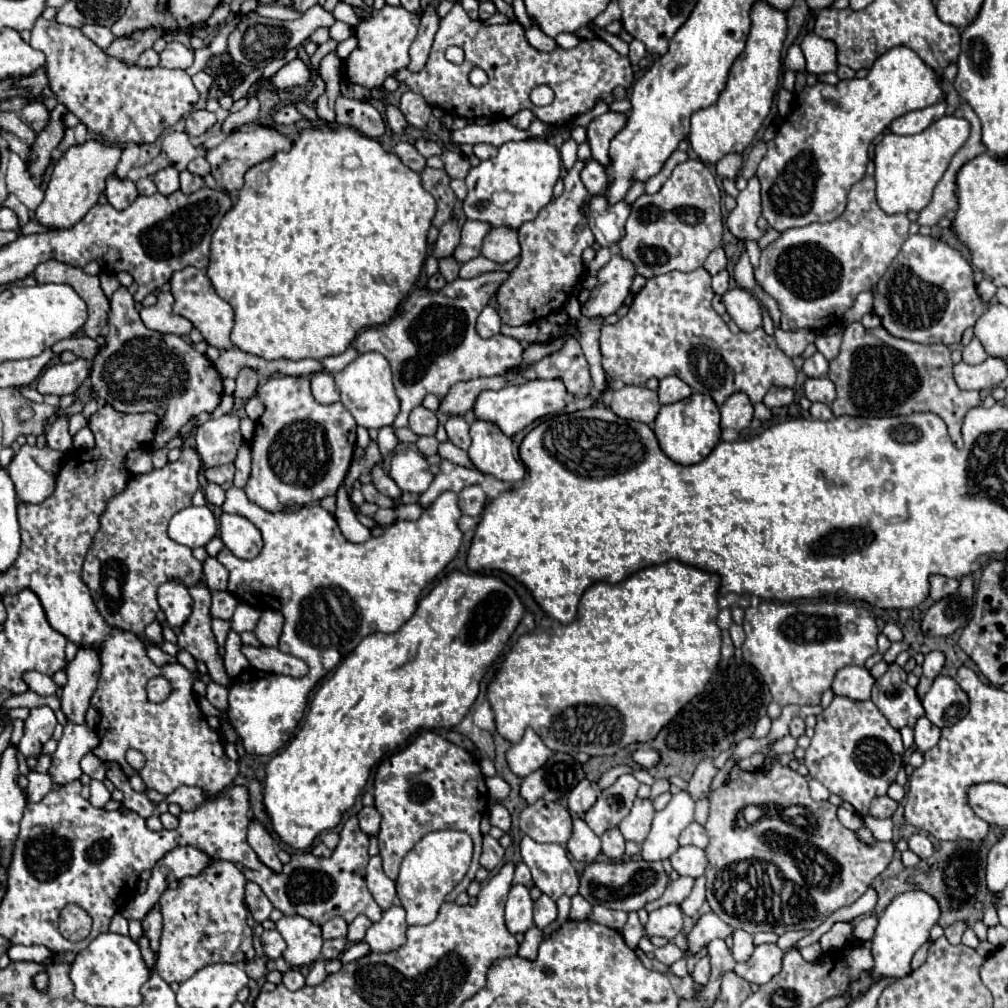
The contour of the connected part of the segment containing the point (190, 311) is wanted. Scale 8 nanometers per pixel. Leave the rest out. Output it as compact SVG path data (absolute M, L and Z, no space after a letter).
M184 267L184 269L172 273L170 285L172 285L170 291L174 295L174 311L178 315L186 317L188 321L192 321L192 325L204 335L208 345L218 347L218 349L232 349L230 331L232 331L232 323L234 323L234 311L228 301L224 301L216 295L208 275L196 267Z

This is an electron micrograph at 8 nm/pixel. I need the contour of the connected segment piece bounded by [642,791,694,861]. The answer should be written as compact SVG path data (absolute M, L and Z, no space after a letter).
M688 791L674 793L670 803L662 811L656 811L656 815L654 815L652 829L646 837L646 841L642 843L642 859L644 861L664 861L664 859L668 859L680 847L678 845L678 835L692 821L694 821L694 799L692 799L692 795L688 795Z

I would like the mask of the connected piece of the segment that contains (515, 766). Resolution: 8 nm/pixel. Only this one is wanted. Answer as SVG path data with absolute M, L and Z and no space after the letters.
M528 727L522 741L510 745L510 749L506 751L506 761L514 775L526 777L532 771L540 769L552 755L554 753L544 745L544 741Z

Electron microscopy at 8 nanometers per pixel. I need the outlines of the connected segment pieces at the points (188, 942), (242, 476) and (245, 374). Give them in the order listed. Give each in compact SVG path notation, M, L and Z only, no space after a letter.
M212 861L198 877L184 877L176 889L162 893L158 905L164 927L156 973L166 983L182 983L212 963L244 963L254 959L252 929L246 923L244 887L246 877L234 863Z
M246 441L240 445L240 451L238 451L236 459L234 459L234 467L236 467L234 485L236 487L244 487L248 477L250 477L250 447L248 447Z
M242 367L238 377L236 377L236 391L234 391L234 397L238 399L250 399L254 393L256 393L256 387L260 383L260 377L254 369L250 367Z

